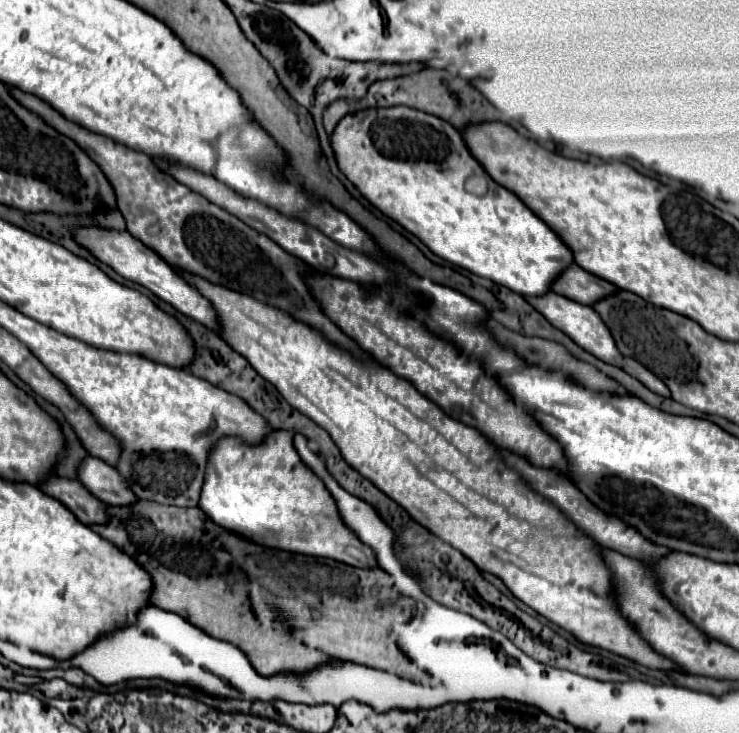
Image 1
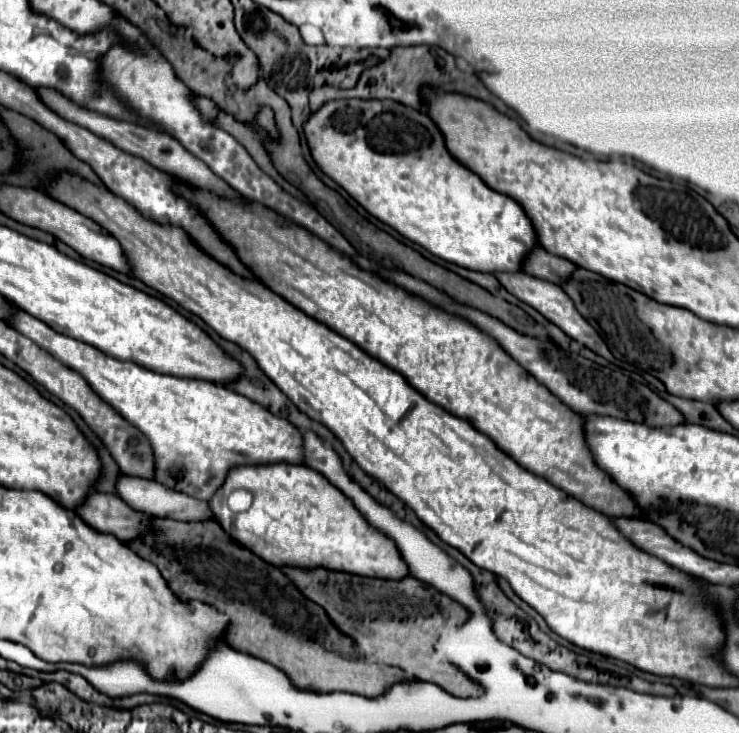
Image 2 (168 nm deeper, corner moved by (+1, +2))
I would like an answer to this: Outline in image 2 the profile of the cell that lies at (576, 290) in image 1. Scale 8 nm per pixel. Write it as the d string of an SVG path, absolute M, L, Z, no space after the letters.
M536 247L524 263L524 273L550 281L550 283L556 283L556 285L562 285L562 281L566 281L566 277L570 277L570 273L574 273L574 269L576 269L574 263L570 263L568 259L556 257L552 253L544 251L542 247Z

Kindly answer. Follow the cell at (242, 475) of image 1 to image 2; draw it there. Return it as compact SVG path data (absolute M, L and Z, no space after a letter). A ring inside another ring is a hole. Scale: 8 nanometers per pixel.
M286 461L234 465L208 505L214 519L234 541L272 565L326 567L378 579L400 579L408 575L394 541L382 537L380 531L362 521L364 517L352 501L306 465ZM236 489L246 489L254 497L252 507L244 513L232 513L228 509L228 495Z

